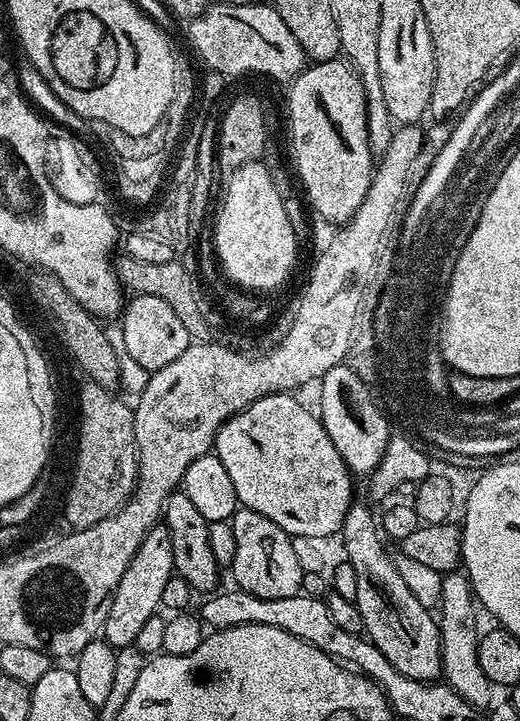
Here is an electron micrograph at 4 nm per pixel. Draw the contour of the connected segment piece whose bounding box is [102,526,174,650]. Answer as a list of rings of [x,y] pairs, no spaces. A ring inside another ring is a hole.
[[[157,526],[146,534],[146,538],[138,546],[126,574],[122,574],[122,582],[118,582],[118,586],[114,590],[102,629],[104,643],[117,650],[133,647],[138,633],[142,631],[142,626],[149,618],[161,611],[162,590],[165,589],[167,580],[173,575],[170,534],[167,528]]]

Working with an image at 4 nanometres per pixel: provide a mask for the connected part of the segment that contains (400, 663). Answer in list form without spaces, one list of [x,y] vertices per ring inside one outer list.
[[[354,502],[344,519],[343,536],[344,552],[348,555],[345,556],[346,563],[354,566],[358,581],[354,603],[358,614],[362,614],[367,639],[386,654],[386,662],[390,662],[398,674],[411,680],[439,681],[442,676],[442,642],[437,617],[422,606],[414,594],[410,594],[402,574],[398,574],[393,553],[384,549],[385,541],[374,512],[372,516],[366,505]]]

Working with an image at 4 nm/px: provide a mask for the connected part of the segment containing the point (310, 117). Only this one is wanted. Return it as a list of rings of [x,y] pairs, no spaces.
[[[337,58],[321,60],[305,67],[304,71],[291,81],[290,87],[292,89],[288,92],[288,128],[292,131],[292,156],[296,159],[295,175],[302,185],[307,203],[316,207],[317,214],[322,219],[329,220],[332,226],[343,226],[356,213],[358,206],[362,206],[374,171],[374,153],[368,141],[366,98],[362,82],[343,59]]]

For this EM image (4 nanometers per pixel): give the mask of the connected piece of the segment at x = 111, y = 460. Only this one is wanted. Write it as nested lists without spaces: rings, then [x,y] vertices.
[[[95,384],[83,393],[83,444],[80,445],[80,466],[75,487],[69,497],[68,515],[85,528],[113,516],[131,496],[136,487],[136,439],[134,438],[133,409],[128,408],[110,388]]]

